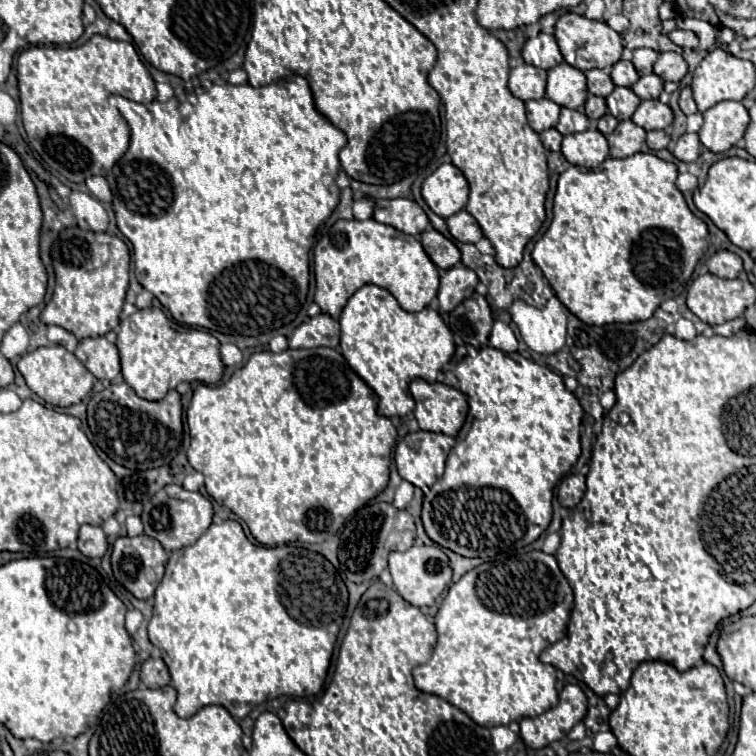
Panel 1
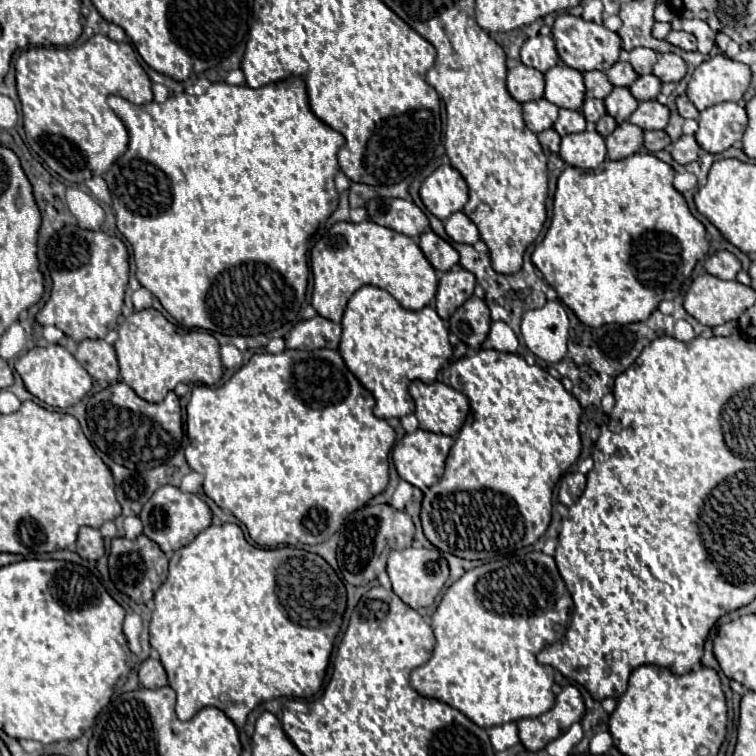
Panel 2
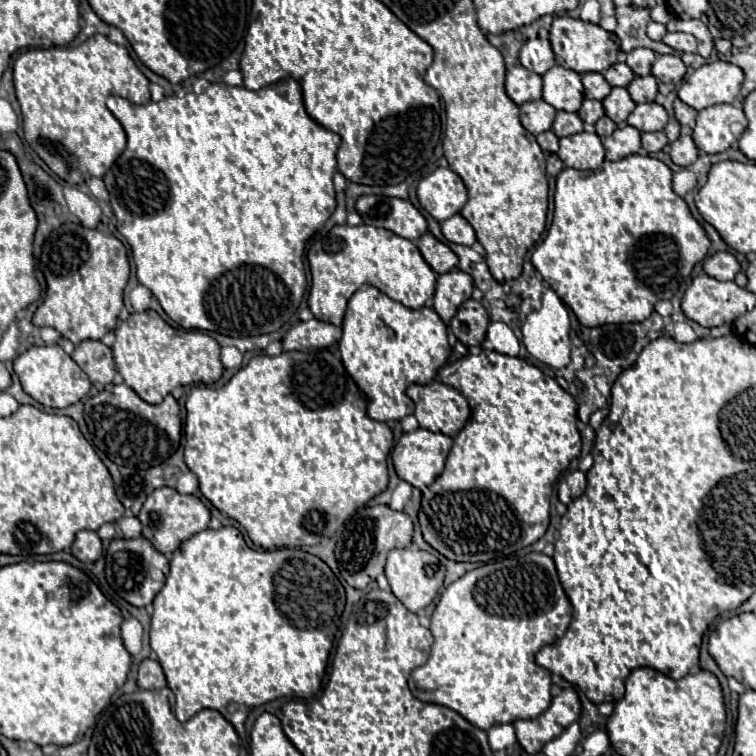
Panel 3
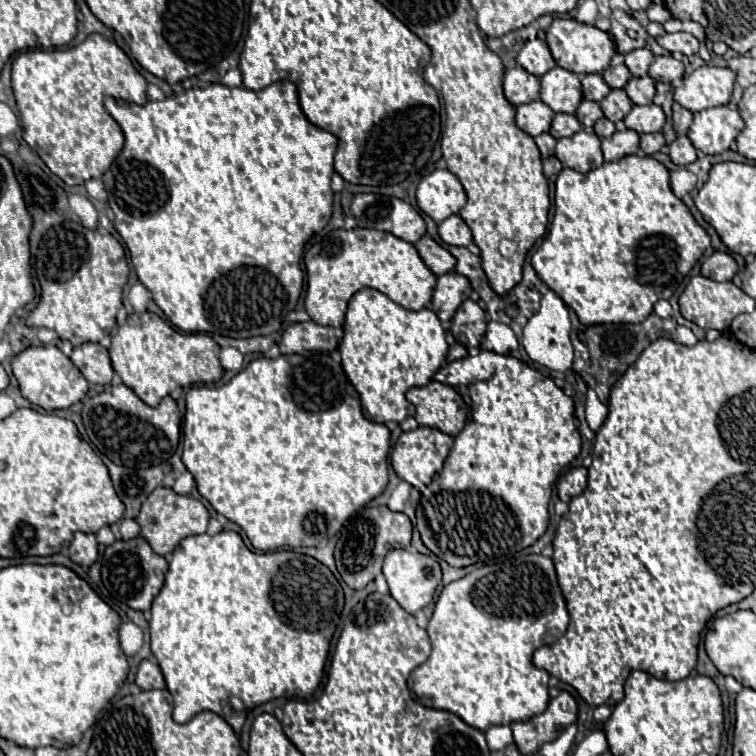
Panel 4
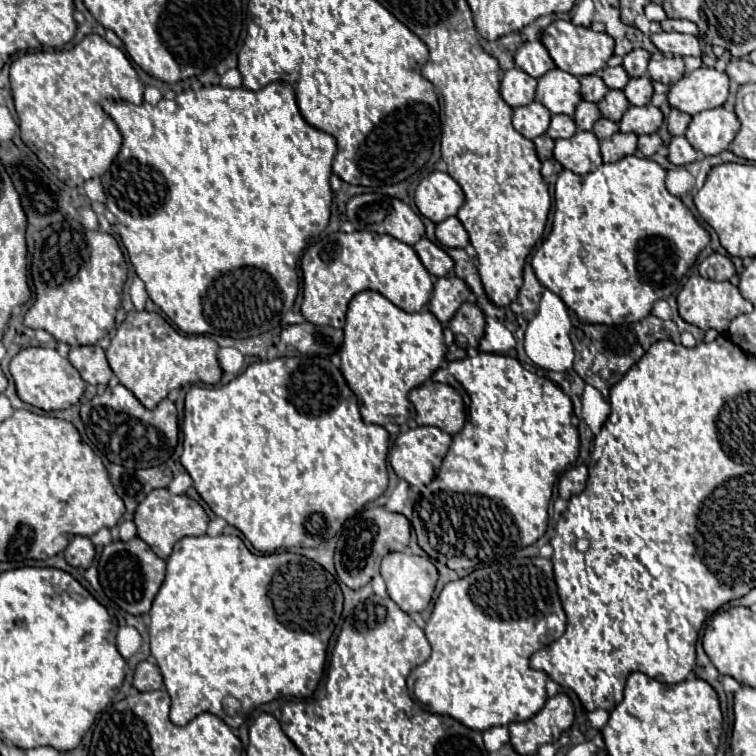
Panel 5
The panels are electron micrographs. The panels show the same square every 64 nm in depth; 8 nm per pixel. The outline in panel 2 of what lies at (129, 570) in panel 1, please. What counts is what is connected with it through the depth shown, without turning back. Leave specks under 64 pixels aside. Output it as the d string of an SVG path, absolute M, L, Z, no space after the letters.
M140 534L138 538L114 538L110 546L110 556L108 556L108 568L110 568L110 578L116 584L116 588L124 594L128 594L134 602L150 602L154 598L154 592L162 586L168 574L168 558L160 550L160 546Z

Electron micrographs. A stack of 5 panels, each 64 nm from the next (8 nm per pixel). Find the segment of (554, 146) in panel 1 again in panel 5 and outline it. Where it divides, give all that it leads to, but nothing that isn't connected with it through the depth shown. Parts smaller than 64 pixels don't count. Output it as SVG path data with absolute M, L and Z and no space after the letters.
M542 134L538 138L534 138L534 146L538 152L538 158L544 162L548 158L552 158L552 150L554 150L554 140L548 134Z

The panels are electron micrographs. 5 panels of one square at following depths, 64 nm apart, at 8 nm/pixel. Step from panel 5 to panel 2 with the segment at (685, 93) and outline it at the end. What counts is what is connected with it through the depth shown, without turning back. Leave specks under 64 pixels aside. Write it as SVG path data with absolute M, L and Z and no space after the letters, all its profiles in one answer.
M724 54L710 56L692 74L688 84L688 98L702 112L718 102L738 102L752 80L750 68Z

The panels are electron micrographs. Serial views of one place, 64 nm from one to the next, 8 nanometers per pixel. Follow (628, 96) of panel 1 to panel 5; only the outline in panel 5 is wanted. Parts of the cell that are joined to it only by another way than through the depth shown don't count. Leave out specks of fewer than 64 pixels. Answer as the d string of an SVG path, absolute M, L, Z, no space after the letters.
M610 90L610 92L598 102L598 108L600 108L602 116L608 118L608 120L612 120L612 122L616 122L616 124L620 122L622 114L628 110L628 106L630 106L630 102L628 102L628 98L624 96L622 90Z

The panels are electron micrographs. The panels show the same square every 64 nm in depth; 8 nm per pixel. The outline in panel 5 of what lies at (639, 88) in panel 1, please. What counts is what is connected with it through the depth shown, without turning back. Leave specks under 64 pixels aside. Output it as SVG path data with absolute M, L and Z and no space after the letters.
M640 76L640 78L630 78L630 82L624 88L624 94L628 98L630 104L634 106L646 106L650 104L652 98L652 80L648 76Z

